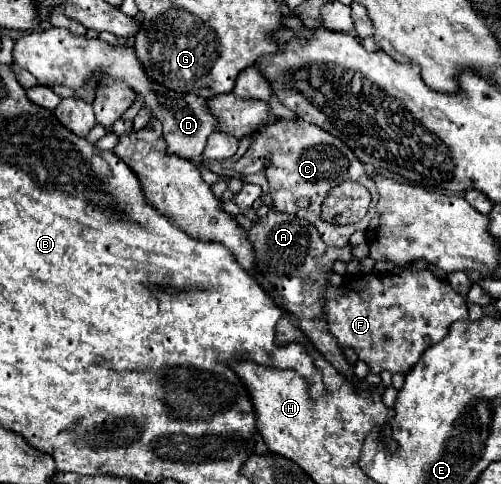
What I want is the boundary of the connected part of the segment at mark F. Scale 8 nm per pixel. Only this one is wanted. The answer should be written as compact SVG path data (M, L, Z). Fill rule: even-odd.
M404 268L400 274L364 274L346 286L328 286L324 292L324 316L338 346L354 348L358 358L370 366L370 372L380 374L382 370L388 370L390 374L408 374L426 348L434 346L448 334L452 322L468 320L468 306L466 300L456 294L446 280L436 278L430 270L414 272Z

